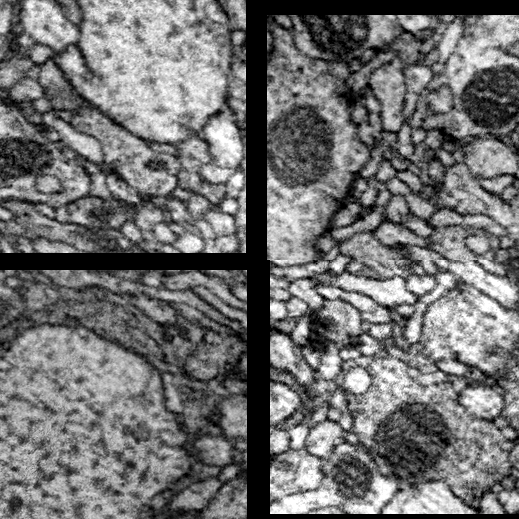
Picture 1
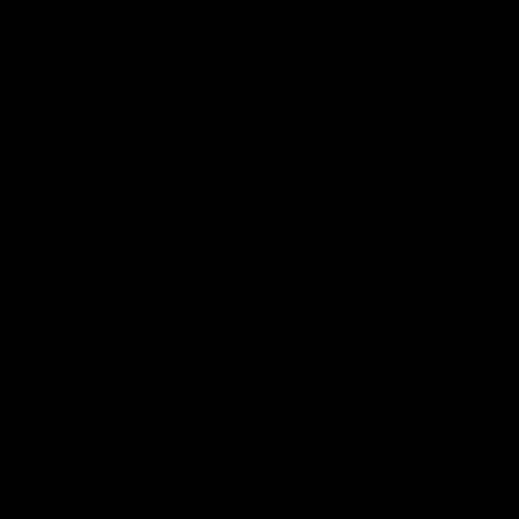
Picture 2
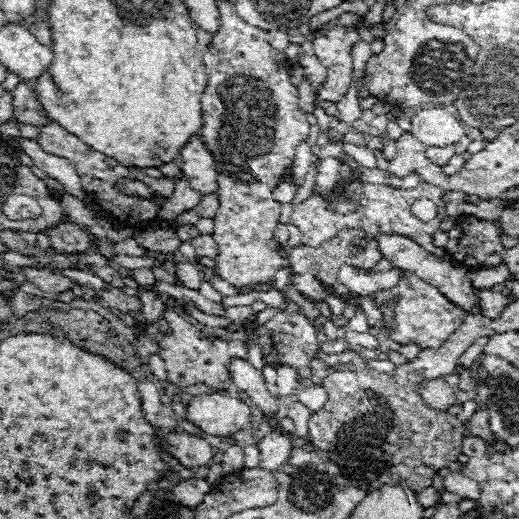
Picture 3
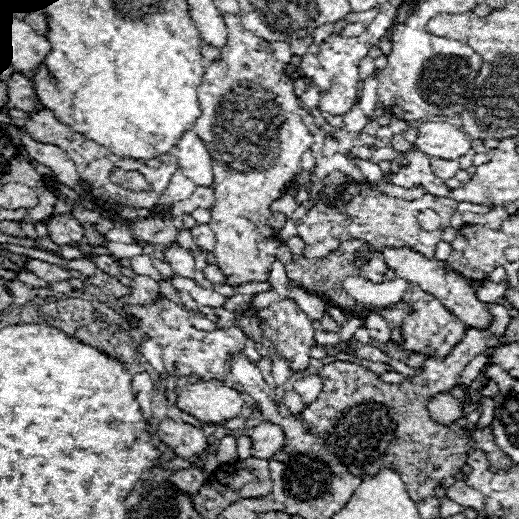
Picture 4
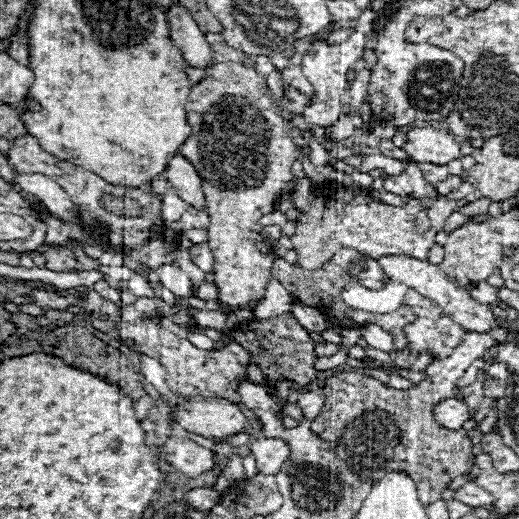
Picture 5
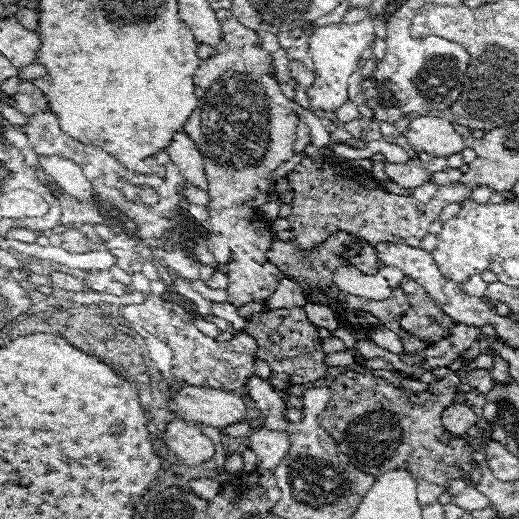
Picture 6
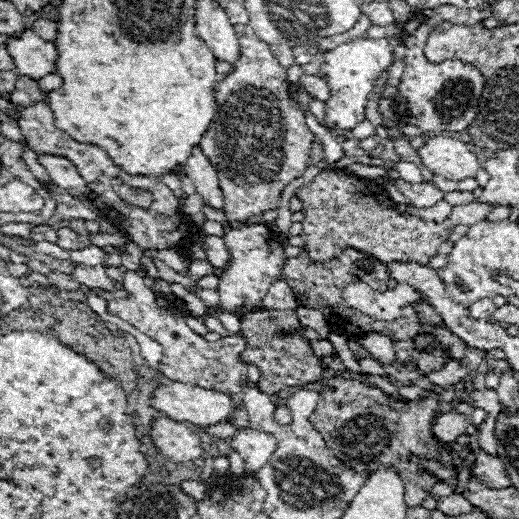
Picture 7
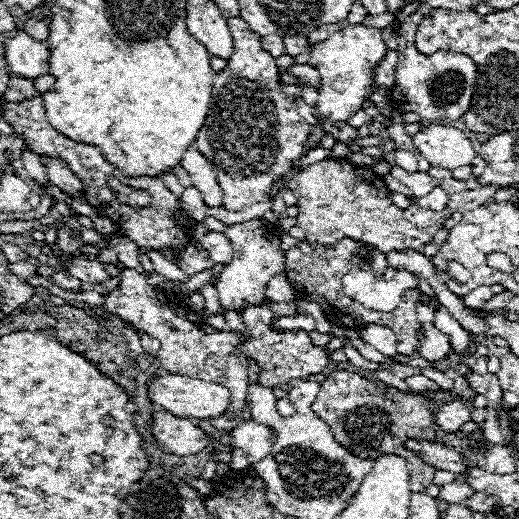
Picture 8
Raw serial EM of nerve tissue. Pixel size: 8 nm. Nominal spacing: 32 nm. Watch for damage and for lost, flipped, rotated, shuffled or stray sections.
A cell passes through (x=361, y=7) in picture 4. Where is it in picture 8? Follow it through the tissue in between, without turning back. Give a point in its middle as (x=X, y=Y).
(x=375, y=4)

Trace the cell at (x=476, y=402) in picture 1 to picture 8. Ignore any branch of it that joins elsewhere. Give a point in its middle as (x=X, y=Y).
(x=451, y=417)

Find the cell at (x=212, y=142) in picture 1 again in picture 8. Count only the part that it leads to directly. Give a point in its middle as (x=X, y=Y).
(x=203, y=177)

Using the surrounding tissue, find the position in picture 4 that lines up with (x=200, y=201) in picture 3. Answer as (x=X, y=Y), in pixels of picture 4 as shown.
(x=195, y=190)

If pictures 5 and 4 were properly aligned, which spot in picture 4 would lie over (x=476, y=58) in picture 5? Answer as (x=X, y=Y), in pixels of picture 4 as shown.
(x=493, y=57)

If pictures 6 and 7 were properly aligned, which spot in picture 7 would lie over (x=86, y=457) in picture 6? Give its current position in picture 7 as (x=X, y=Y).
(x=74, y=453)

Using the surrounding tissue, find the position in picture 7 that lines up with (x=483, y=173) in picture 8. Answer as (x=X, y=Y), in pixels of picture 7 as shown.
(x=487, y=187)

